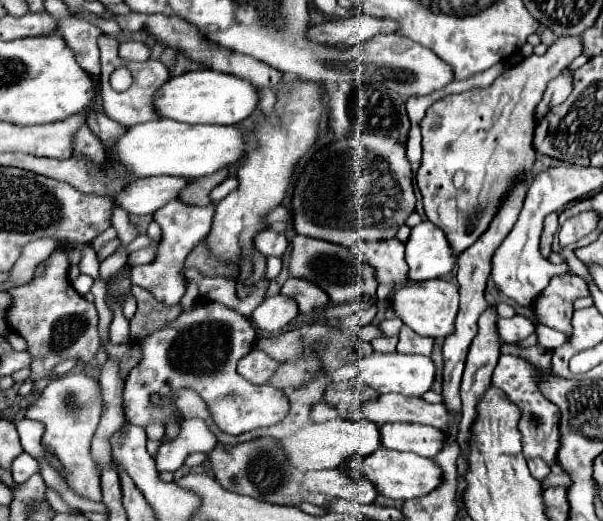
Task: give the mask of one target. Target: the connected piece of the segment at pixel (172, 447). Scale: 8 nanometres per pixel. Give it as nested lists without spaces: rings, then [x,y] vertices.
[[[185,420],[181,424],[181,432],[173,442],[163,442],[159,448],[159,454],[155,456],[155,464],[159,472],[165,470],[179,470],[185,462],[185,458],[193,452],[205,452],[209,454],[217,444],[217,438],[213,438],[213,432],[207,428],[203,420]]]

